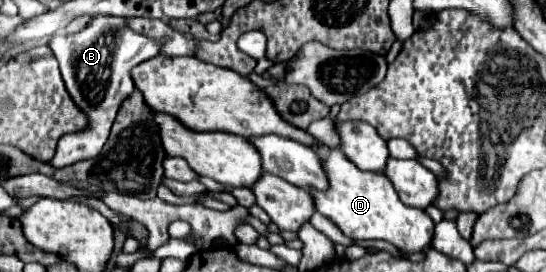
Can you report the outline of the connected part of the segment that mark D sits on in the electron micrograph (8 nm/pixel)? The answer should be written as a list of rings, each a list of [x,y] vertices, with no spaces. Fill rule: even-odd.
[[[331,149],[325,159],[325,167],[331,179],[331,189],[323,195],[315,195],[315,207],[329,217],[351,239],[383,239],[393,243],[403,253],[417,253],[431,247],[435,223],[425,211],[415,211],[401,203],[393,183],[379,173],[361,171],[351,163],[343,151]]]

